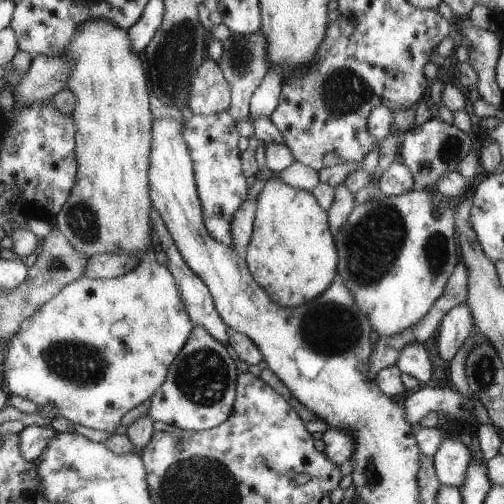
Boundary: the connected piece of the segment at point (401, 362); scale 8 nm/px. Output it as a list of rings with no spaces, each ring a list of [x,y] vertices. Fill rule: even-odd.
[[[410,342],[404,346],[398,356],[396,366],[400,372],[418,379],[420,383],[431,383],[432,362],[428,358],[428,352],[426,352],[423,343]]]

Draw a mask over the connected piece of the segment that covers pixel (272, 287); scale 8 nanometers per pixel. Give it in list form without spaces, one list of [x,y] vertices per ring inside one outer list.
[[[272,177],[256,198],[256,215],[245,260],[252,277],[280,306],[297,307],[322,295],[335,280],[337,244],[334,244],[329,214],[315,195]]]

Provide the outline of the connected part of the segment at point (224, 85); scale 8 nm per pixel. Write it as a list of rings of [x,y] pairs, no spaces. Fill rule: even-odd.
[[[210,57],[192,78],[188,107],[194,115],[220,114],[231,106],[231,87],[220,66]]]

